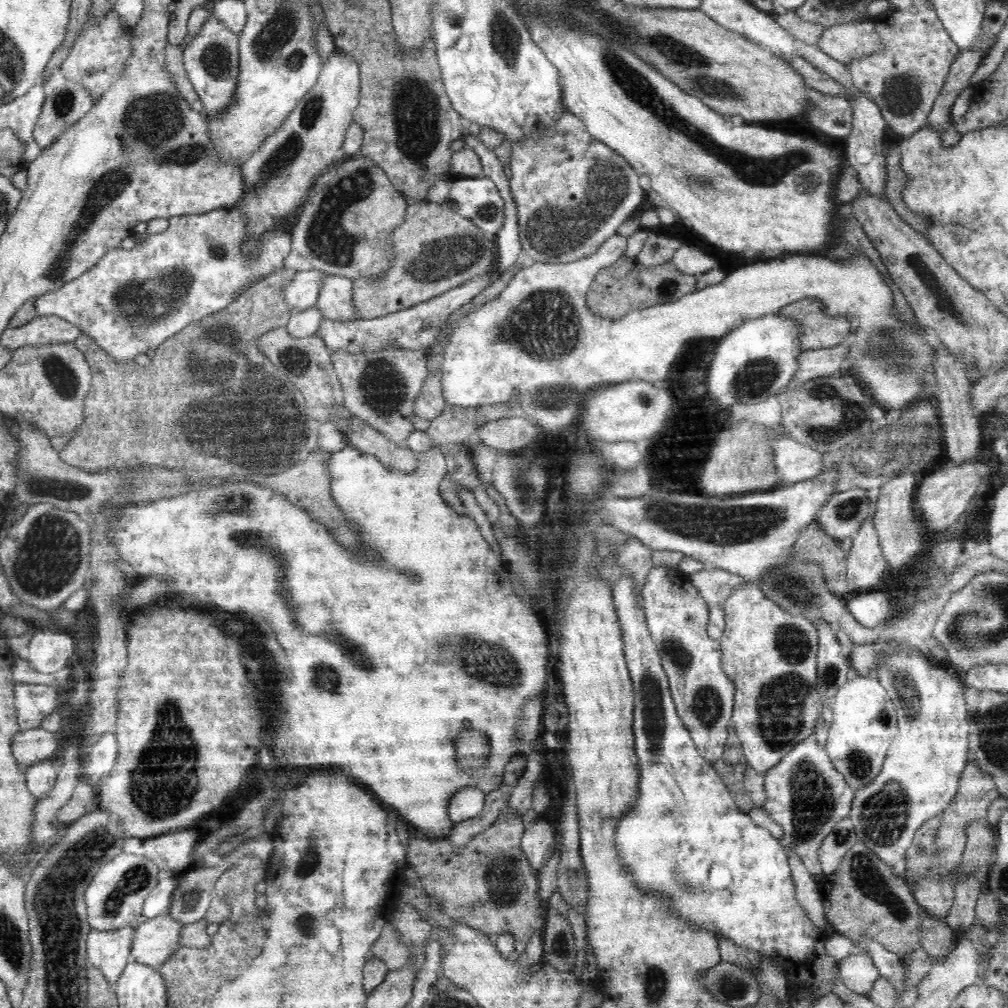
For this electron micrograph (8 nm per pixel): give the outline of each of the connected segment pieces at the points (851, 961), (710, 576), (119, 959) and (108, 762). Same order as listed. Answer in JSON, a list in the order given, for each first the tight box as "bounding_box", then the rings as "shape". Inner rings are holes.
[{"bounding_box":[839,954,880,994],"shape":[[[854,954],[839,963],[839,971],[844,984],[858,994],[870,992],[875,980],[880,976],[873,958],[868,954]]]},{"bounding_box":[690,568,744,641],"shape":[[[704,568],[691,574],[690,578],[708,604],[708,634],[720,641],[725,628],[724,602],[744,584],[743,577],[722,569]]]},{"bounding_box":[87,926,134,988],"shape":[[[134,926],[111,931],[91,929],[87,936],[87,960],[102,971],[112,988],[130,962]]]},{"bounding_box":[81,732,119,788],"shape":[[[106,732],[92,746],[89,758],[82,757],[81,780],[86,780],[94,788],[98,788],[102,779],[106,778],[116,765],[119,747],[115,732]]]}]

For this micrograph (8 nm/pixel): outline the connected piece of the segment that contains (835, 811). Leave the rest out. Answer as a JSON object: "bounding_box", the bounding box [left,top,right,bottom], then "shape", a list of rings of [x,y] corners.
{"bounding_box":[760,732,855,878],"shape":[[[812,732],[806,740],[798,742],[776,767],[766,772],[766,795],[760,808],[782,827],[783,835],[779,841],[785,850],[793,850],[813,878],[822,878],[821,844],[844,818],[849,817],[855,794],[836,771],[826,748],[821,748],[815,738]]]}

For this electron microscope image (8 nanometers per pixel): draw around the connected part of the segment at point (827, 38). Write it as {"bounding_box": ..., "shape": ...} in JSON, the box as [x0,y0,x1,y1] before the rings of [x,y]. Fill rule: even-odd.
{"bounding_box":[818,19,884,64],"shape":[[[868,19],[854,20],[850,24],[834,24],[822,32],[818,47],[834,60],[850,64],[856,58],[870,56],[884,48],[877,27],[874,20]]]}

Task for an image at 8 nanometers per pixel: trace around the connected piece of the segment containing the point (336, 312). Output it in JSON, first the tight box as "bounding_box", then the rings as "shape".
{"bounding_box":[315,276,360,320],"shape":[[[326,276],[320,288],[320,296],[315,305],[322,315],[332,320],[360,319],[352,303],[352,280],[343,277]]]}

